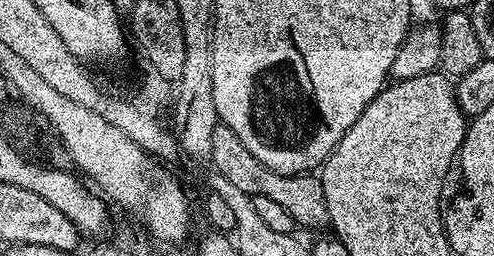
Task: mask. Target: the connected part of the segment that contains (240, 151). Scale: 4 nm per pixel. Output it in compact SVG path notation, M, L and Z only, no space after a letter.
M217 146L211 151L210 163L214 171L221 173L237 190L241 190L247 196L264 196L277 202L289 214L289 218L295 220L296 225L302 228L324 228L331 223L329 218L329 206L325 206L325 190L323 189L322 179L315 174L304 174L301 176L282 176L273 170L269 170L249 150L242 146L235 148L223 148Z

